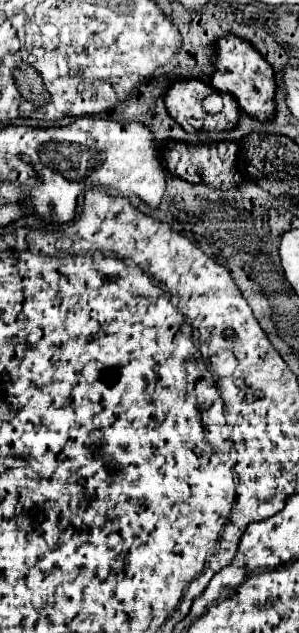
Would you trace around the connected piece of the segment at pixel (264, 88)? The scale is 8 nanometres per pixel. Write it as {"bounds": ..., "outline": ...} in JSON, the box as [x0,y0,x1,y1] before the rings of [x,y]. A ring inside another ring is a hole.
{"bounds":[211,35,275,121],"outline":[[[227,35],[219,39],[215,49],[215,75],[211,79],[211,85],[223,93],[231,93],[239,99],[239,107],[251,115],[257,121],[271,121],[275,119],[275,73],[271,65],[261,57],[261,53],[249,45],[245,39],[239,39],[235,35]]]}

